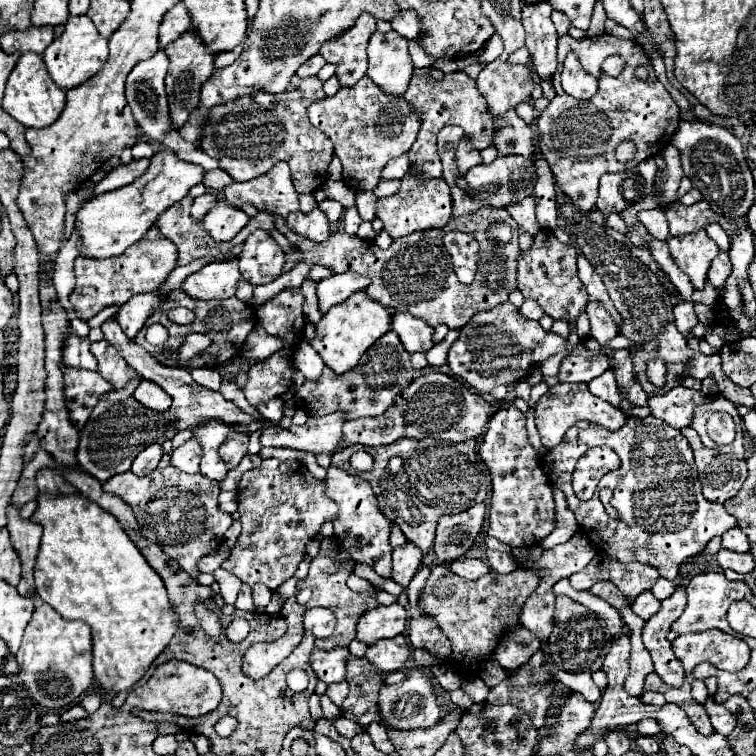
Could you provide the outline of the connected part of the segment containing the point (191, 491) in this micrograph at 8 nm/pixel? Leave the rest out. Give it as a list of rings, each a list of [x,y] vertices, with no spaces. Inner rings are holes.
[[[160,466],[146,478],[132,472],[116,474],[106,480],[102,488],[130,504],[138,520],[140,534],[158,544],[194,578],[200,576],[198,560],[222,546],[224,534],[232,524],[230,514],[218,508],[218,482],[208,480],[204,474],[184,474],[172,466]]]

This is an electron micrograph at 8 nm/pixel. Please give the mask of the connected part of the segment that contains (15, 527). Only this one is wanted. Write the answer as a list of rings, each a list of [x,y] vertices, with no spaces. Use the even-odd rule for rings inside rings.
[[[12,502],[8,504],[8,532],[14,548],[20,552],[22,560],[22,578],[18,584],[20,594],[34,592],[34,562],[40,548],[42,528],[32,518],[22,518],[20,508],[16,508]]]

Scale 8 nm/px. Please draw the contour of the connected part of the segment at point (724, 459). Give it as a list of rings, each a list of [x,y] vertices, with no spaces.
[[[692,426],[680,430],[690,442],[702,484],[702,494],[710,502],[724,502],[734,496],[746,480],[746,462],[706,448]]]

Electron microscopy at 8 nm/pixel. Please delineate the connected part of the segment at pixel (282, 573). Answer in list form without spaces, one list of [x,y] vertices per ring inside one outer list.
[[[276,458],[262,460],[258,468],[252,468],[244,472],[240,484],[238,484],[238,514],[242,522],[242,534],[232,548],[230,558],[222,564],[224,570],[232,572],[238,576],[242,582],[254,586],[254,584],[264,584],[270,590],[278,588],[282,582],[294,576],[298,564],[306,556],[306,544],[308,540],[316,538],[324,522],[336,520],[336,502],[330,500],[324,492],[324,482],[326,480],[316,480],[304,466],[294,466],[290,470],[290,460],[280,462]]]

